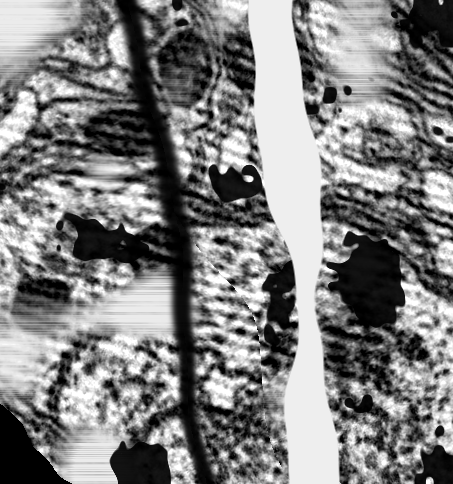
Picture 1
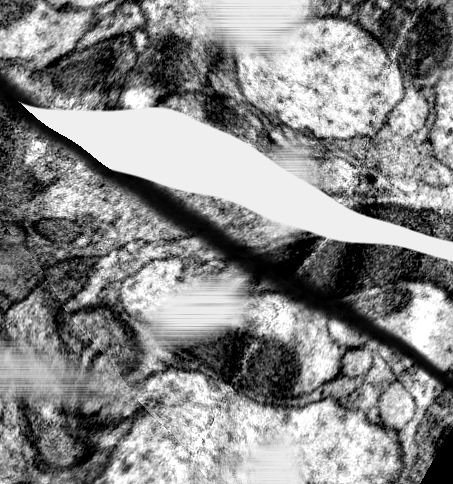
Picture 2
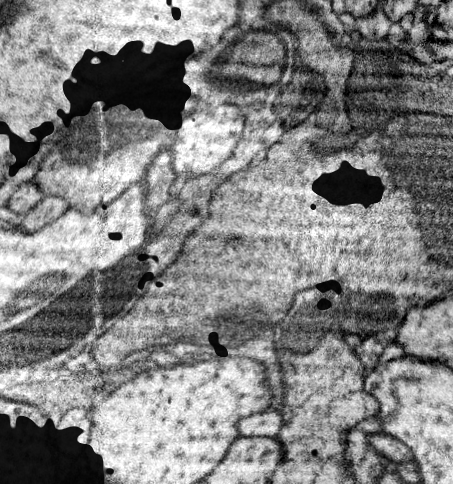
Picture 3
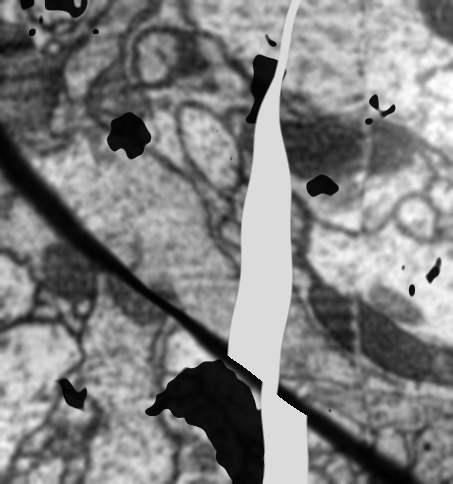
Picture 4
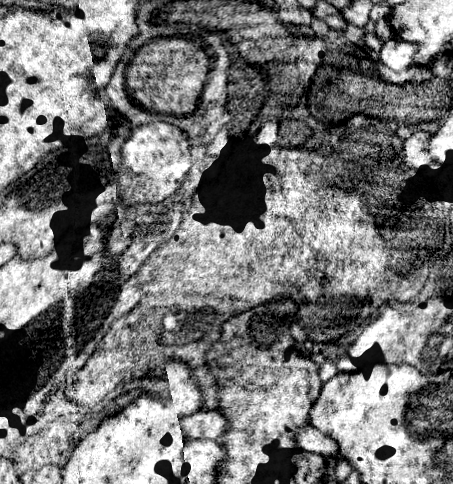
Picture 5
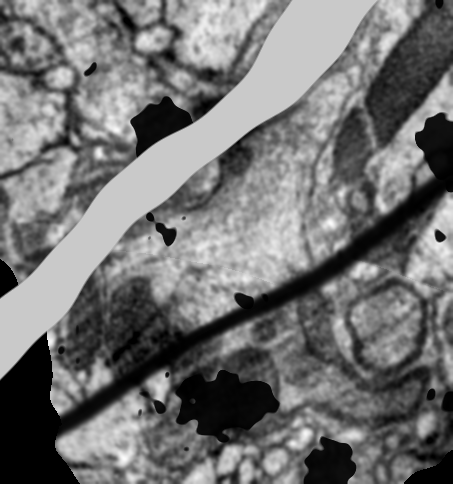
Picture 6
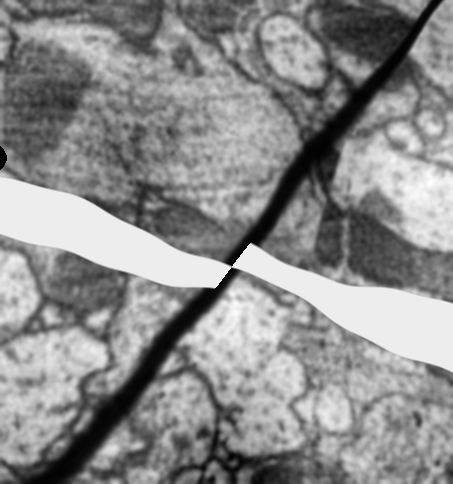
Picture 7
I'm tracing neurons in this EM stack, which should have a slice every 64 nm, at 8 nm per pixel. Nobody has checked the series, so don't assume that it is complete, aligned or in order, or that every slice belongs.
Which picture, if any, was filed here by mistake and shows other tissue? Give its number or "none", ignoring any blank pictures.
1

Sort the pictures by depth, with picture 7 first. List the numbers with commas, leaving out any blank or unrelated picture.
7, 4, 3, 2, 5, 6

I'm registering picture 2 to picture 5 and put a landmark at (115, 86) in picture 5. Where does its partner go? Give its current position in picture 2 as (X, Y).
(160, 363)

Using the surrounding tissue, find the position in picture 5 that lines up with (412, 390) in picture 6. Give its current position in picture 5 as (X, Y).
(157, 21)

